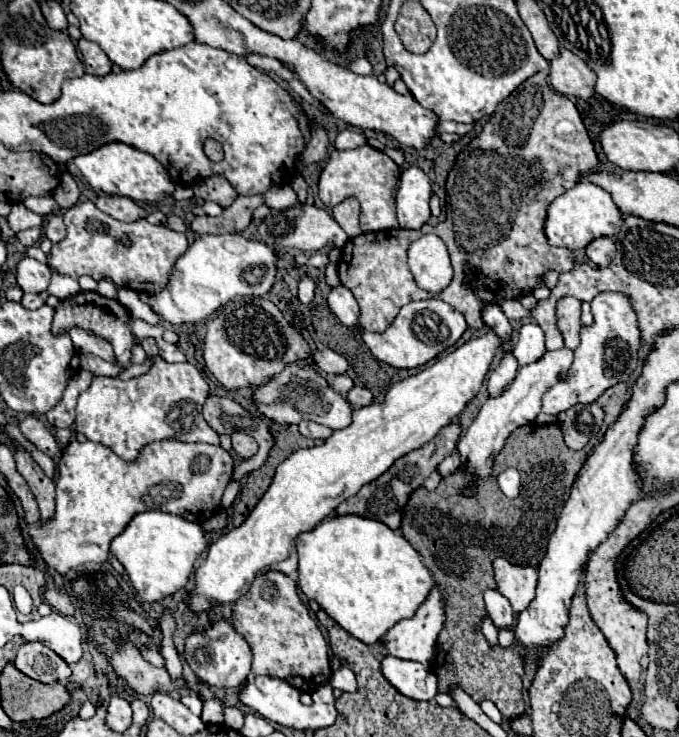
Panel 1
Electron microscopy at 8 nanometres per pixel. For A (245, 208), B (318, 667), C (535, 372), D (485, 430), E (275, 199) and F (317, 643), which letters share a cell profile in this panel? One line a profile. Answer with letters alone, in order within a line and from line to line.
A
B F
C D
E

